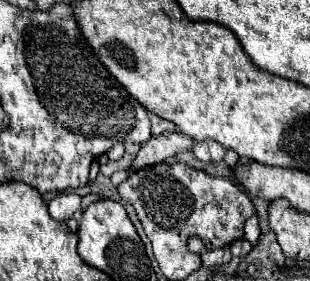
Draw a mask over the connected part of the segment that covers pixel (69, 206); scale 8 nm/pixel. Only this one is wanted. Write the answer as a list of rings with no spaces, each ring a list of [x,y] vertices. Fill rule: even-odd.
[[[62,193],[48,203],[48,211],[56,221],[68,221],[80,209],[80,199],[78,193]]]

